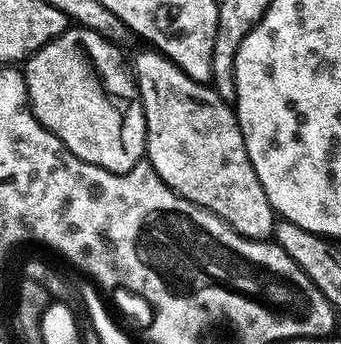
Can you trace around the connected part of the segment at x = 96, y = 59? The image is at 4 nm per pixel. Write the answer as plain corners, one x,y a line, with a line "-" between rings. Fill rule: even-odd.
73,25
47,42
42,49
36,50
22,66
28,84
28,99
38,121
52,130
54,136
62,140
64,147
74,152
74,156
90,164
98,164
100,168
106,168
115,174
130,172
130,168
134,168
145,157
148,149
146,116
140,89
136,87
136,79
129,63
127,66
120,54
123,54
121,47
116,43
98,36
98,32
90,32
84,26

